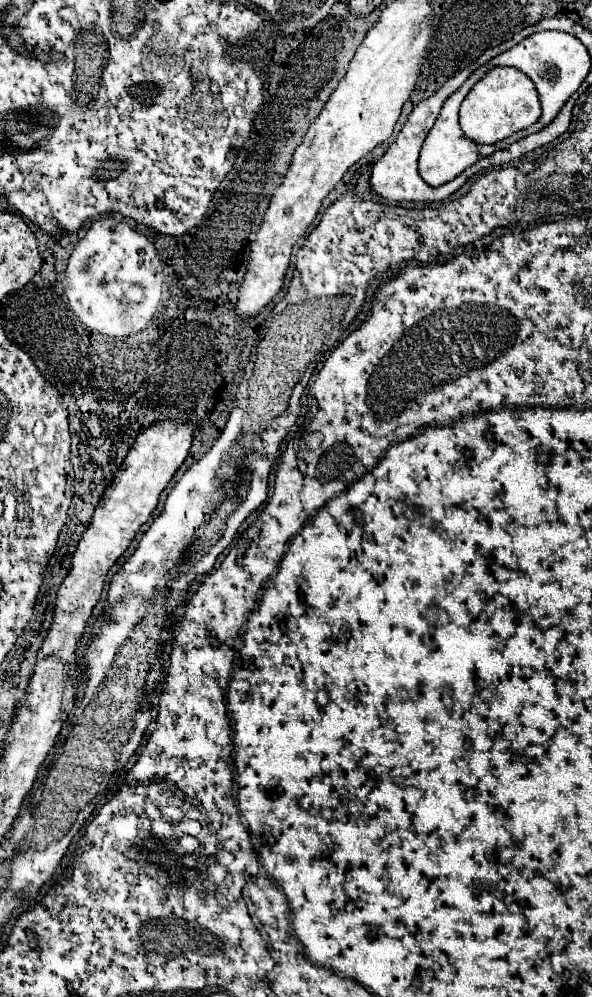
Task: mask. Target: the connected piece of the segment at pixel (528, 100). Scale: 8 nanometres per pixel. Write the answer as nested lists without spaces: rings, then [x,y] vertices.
[[[497,66],[489,70],[465,96],[459,112],[459,124],[465,136],[475,144],[495,144],[523,128],[529,128],[539,120],[539,116],[541,102],[531,78],[527,78],[517,68]]]

